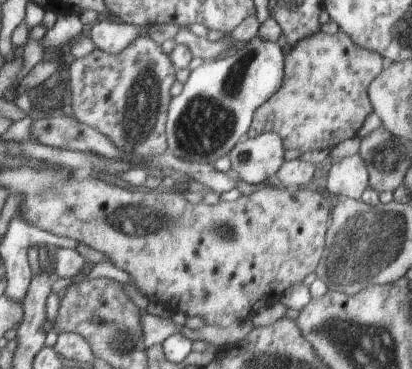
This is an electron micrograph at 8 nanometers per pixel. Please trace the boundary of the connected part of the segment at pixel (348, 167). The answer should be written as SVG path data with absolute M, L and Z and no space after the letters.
M360 154L332 161L326 184L330 193L340 199L352 198L360 201L362 192L368 186L368 170Z

